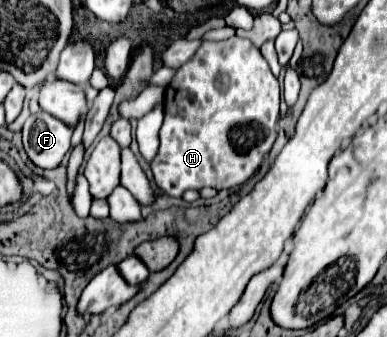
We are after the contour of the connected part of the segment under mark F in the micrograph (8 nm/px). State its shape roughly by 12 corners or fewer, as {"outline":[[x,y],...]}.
{"outline":[[49,113],[23,125],[33,165],[55,169],[71,151],[71,129]]}

